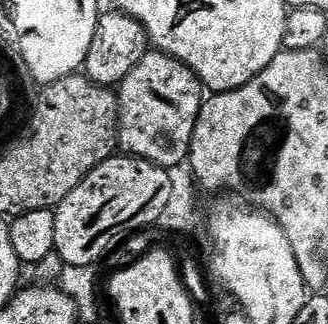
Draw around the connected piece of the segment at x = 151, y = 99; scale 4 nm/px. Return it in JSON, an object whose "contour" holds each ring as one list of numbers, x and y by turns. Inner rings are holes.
{"contour":[[148,50,141,61,125,77,125,81,117,88,119,96,119,141,120,152,126,153,136,159,144,159,155,163,158,167,175,169,178,163,186,164,191,154,193,129,197,125,199,110,205,98,205,88,191,71,181,61,169,57,164,51]]}

